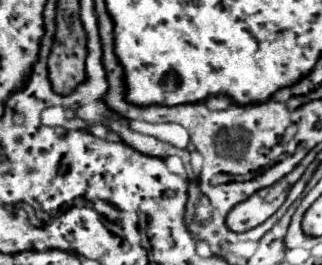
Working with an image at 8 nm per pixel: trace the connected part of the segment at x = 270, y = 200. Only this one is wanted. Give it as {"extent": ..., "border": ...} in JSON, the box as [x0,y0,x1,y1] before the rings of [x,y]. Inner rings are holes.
{"extent":[226,162,306,232],"border":[[[306,162],[296,166],[296,170],[292,170],[288,178],[282,178],[280,182],[276,182],[276,186],[268,186],[268,190],[258,190],[256,194],[252,194],[252,198],[236,204],[226,218],[228,228],[234,232],[244,232],[268,220],[282,206],[292,184],[302,176],[304,168],[306,168]]]}

